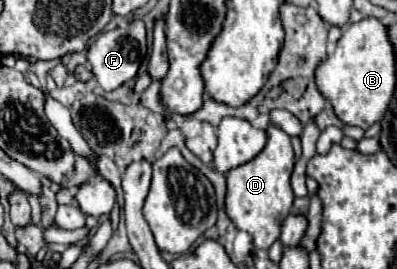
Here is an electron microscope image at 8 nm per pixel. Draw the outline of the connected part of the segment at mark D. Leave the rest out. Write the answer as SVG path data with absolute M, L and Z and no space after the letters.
M274 124L266 128L266 136L268 142L258 156L226 174L228 180L226 214L240 230L246 230L252 236L254 246L262 250L268 250L272 242L280 238L280 222L284 222L284 218L290 214L294 200L290 188L290 174L294 168L290 136Z

